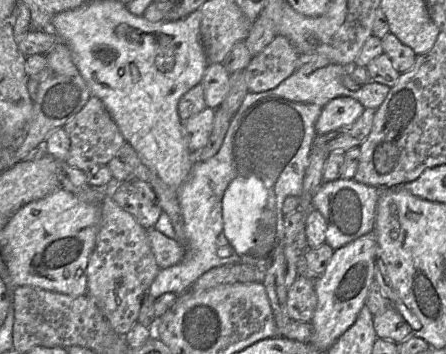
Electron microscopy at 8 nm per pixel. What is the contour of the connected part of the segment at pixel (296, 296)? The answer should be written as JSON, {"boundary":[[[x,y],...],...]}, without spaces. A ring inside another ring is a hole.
{"boundary":[[[297,276],[287,294],[287,315],[291,320],[310,322],[313,318],[317,295],[314,288],[315,279]]]}

